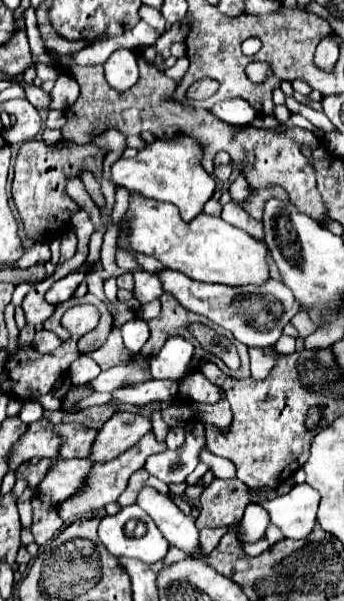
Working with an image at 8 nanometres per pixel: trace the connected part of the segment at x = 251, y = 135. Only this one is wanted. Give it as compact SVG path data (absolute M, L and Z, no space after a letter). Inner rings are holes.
M139 58L139 80L133 88L129 88L125 94L119 94L113 90L105 76L103 66L87 66L87 68L71 68L67 70L69 76L73 76L81 88L81 94L73 106L65 110L67 122L61 128L63 140L75 142L75 144L87 144L93 134L99 134L107 128L119 130L123 136L141 134L141 132L153 132L155 138L171 138L177 132L185 132L197 140L201 140L205 148L203 156L203 168L207 174L213 174L213 158L217 152L225 150L231 156L231 162L239 168L241 174L245 174L247 182L253 188L265 188L269 184L279 184L287 190L291 204L305 212L311 218L323 220L327 216L327 210L321 202L321 196L315 186L315 166L311 160L301 152L303 146L309 146L313 150L314 159L322 159L327 155L323 144L315 138L313 132L303 128L289 128L289 130L273 130L273 128L235 128L223 120L219 120L213 112L205 108L189 108L181 104L169 102L169 94L175 90L175 82L167 78L163 72L159 72L153 64L147 64Z

